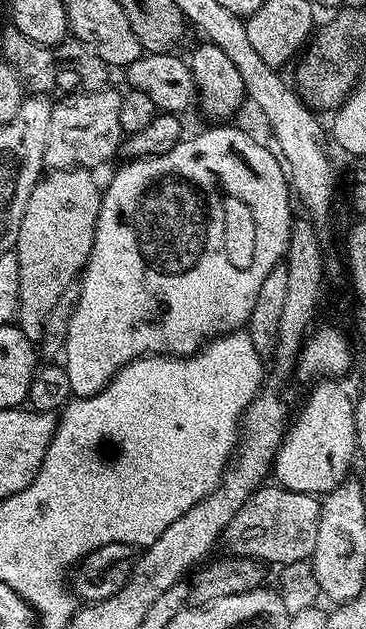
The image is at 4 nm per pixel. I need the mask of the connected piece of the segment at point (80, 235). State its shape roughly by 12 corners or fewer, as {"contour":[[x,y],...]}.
{"contour":[[39,178],[20,221],[16,326],[41,340],[92,253],[102,191]]}

